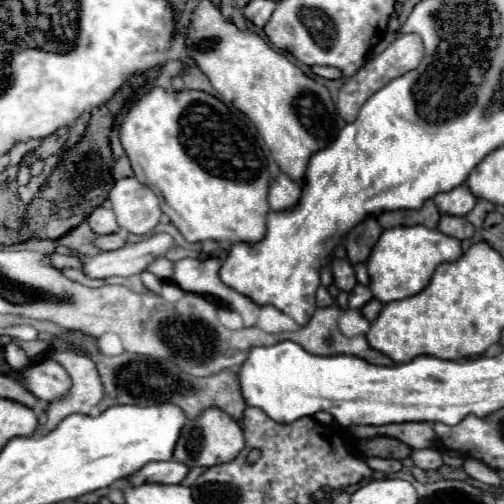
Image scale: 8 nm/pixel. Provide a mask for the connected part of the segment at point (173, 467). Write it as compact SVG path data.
M176 459L170 461L154 461L144 465L138 473L134 473L130 479L134 485L142 485L146 481L154 481L154 483L182 483L182 479L188 475L188 467Z

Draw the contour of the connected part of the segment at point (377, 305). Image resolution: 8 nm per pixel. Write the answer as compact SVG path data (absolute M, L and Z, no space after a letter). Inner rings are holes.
M372 299L372 301L368 301L368 303L360 309L360 313L362 313L368 321L374 321L374 319L378 317L380 309L382 309L382 303L380 303L380 301L376 301L376 299Z

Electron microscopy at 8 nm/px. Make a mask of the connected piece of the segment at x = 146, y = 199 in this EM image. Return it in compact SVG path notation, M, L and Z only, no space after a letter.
M124 177L114 183L108 195L118 225L134 235L148 235L160 221L162 209L156 193L136 177Z

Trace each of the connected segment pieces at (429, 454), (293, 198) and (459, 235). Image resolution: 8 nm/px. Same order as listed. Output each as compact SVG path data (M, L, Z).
M414 449L410 453L410 459L424 471L436 471L438 467L442 467L442 455L438 449Z
M280 173L272 181L270 187L272 187L272 193L268 191L268 203L270 203L270 209L274 209L274 211L276 209L290 209L300 199L300 183L292 181L284 173Z
M442 215L438 229L456 239L468 239L474 233L474 227L472 223L466 221L466 217L452 217L452 215Z

